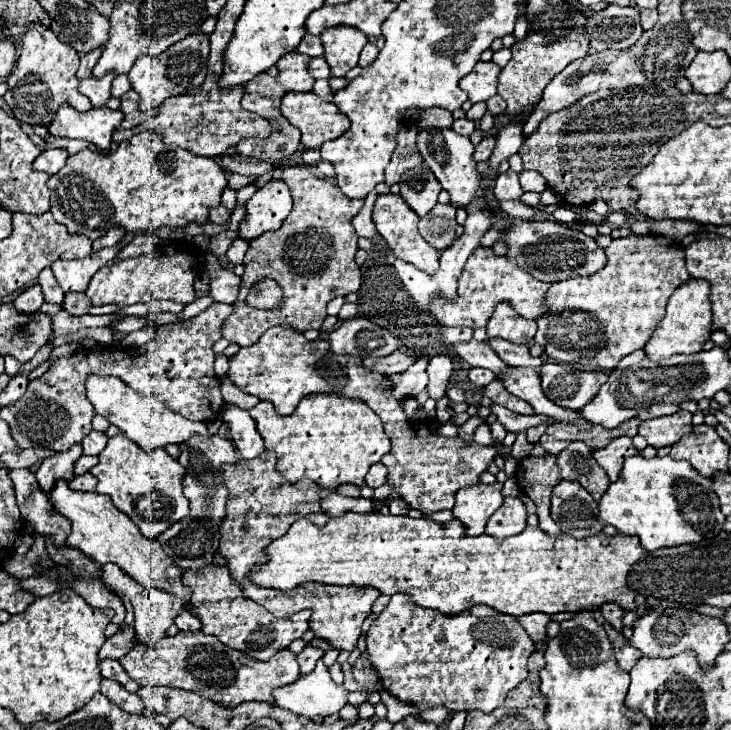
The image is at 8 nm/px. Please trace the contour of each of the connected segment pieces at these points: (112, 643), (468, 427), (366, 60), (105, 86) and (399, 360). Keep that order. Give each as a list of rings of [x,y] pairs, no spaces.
[[[133,626],[120,629],[117,634],[113,634],[113,636],[107,638],[99,650],[99,660],[105,660],[105,658],[121,658],[121,656],[125,656],[127,650],[131,648],[135,636],[137,636],[137,634],[135,634]]]
[[[471,416],[463,426],[461,426],[461,432],[459,432],[459,436],[463,438],[463,440],[467,440],[467,442],[471,442],[473,440],[473,430],[479,426],[479,424],[483,424],[485,420],[481,418],[481,416]]]
[[[367,42],[367,44],[365,44],[365,48],[363,48],[363,52],[361,52],[361,58],[359,58],[359,66],[361,66],[361,68],[369,66],[369,64],[371,64],[371,62],[377,58],[377,54],[379,54],[379,48],[377,48],[375,44]]]
[[[109,72],[105,78],[97,80],[97,78],[85,78],[81,84],[79,84],[79,92],[83,96],[87,96],[91,100],[91,104],[95,108],[103,108],[107,104],[107,100],[111,98],[111,82],[113,82],[115,74]]]
[[[393,352],[391,356],[383,356],[379,360],[373,360],[373,358],[367,358],[363,360],[365,368],[371,368],[375,372],[381,372],[381,374],[399,374],[403,370],[407,370],[413,362],[417,360],[415,354],[403,354],[403,352]]]

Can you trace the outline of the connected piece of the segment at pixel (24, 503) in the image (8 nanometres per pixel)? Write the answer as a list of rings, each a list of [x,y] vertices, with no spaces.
[[[21,468],[11,470],[9,476],[15,484],[17,506],[21,510],[23,520],[27,520],[37,534],[49,536],[55,546],[65,546],[67,534],[71,534],[71,522],[67,522],[65,516],[53,510],[45,492],[41,492],[37,486],[35,474],[27,468]]]

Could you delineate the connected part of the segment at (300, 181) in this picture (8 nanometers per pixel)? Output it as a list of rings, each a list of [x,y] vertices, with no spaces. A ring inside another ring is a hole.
[[[303,164],[285,168],[281,180],[291,190],[293,210],[279,230],[265,232],[249,244],[239,298],[233,302],[233,312],[223,324],[223,338],[241,348],[255,344],[265,330],[277,324],[293,326],[297,332],[309,328],[319,330],[327,316],[327,304],[337,296],[357,292],[361,286],[361,268],[355,264],[359,237],[351,221],[361,210],[363,200],[347,198],[331,178],[317,176]],[[259,276],[269,276],[279,282],[285,292],[283,308],[275,312],[257,312],[243,302]]]

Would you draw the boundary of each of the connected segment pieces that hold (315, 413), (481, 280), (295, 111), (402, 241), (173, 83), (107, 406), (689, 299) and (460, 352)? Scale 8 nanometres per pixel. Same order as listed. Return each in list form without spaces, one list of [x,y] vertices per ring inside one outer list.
[[[311,394],[303,398],[303,402],[297,406],[297,410],[291,416],[279,416],[273,410],[271,402],[259,402],[255,408],[249,410],[251,418],[257,424],[257,432],[265,440],[265,448],[273,450],[277,454],[277,470],[289,480],[289,482],[299,482],[301,478],[311,478],[315,480],[321,488],[339,488],[341,484],[355,484],[355,486],[365,486],[365,474],[367,470],[377,464],[389,450],[391,450],[391,440],[383,430],[381,418],[365,404],[359,400],[351,400],[345,396],[335,396],[335,394]]]
[[[479,246],[467,260],[467,266],[463,266],[463,274],[459,274],[459,286],[457,286],[459,298],[453,302],[433,298],[429,309],[433,318],[437,320],[437,324],[443,324],[443,326],[483,328],[499,302],[509,302],[515,310],[519,310],[523,318],[537,320],[549,310],[543,304],[547,288],[549,288],[547,282],[541,282],[531,274],[527,274],[523,268],[515,264],[515,260],[505,256],[493,256],[489,248]]]
[[[289,92],[281,104],[283,116],[301,130],[301,144],[305,148],[319,148],[321,144],[339,138],[351,120],[331,102],[325,102],[313,92]]]
[[[395,194],[379,196],[373,206],[373,222],[397,258],[417,266],[419,270],[425,270],[427,274],[433,274],[439,268],[439,252],[423,240],[423,236],[417,230],[419,216],[405,204],[401,196],[395,196]]]
[[[189,34],[185,40],[173,44],[159,56],[139,56],[127,74],[133,90],[140,96],[139,109],[151,110],[161,106],[165,98],[187,94],[193,88],[199,88],[207,76],[207,56],[209,56],[209,38],[205,34]]]
[[[91,374],[87,380],[87,398],[95,406],[97,414],[105,416],[111,424],[115,424],[121,432],[125,432],[135,444],[139,444],[143,450],[151,452],[155,448],[163,448],[167,444],[183,444],[191,436],[211,436],[207,424],[193,422],[177,412],[173,412],[169,406],[159,402],[155,396],[143,396],[129,388],[123,380],[113,376],[95,376]]]
[[[689,280],[679,286],[669,302],[659,328],[653,330],[651,338],[645,344],[645,354],[649,360],[663,360],[675,354],[695,354],[703,350],[703,344],[711,338],[711,302],[709,302],[709,282],[707,280]]]
[[[471,338],[471,342],[459,342],[459,346],[455,346],[455,352],[461,360],[469,362],[471,366],[487,368],[495,374],[509,370],[509,366],[501,362],[501,358],[495,354],[495,350],[491,350],[487,342],[477,342],[475,338]]]

